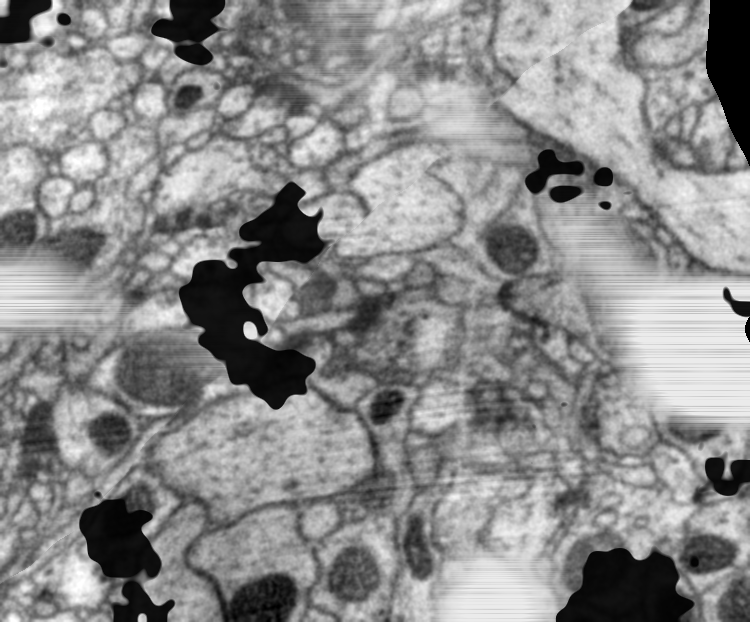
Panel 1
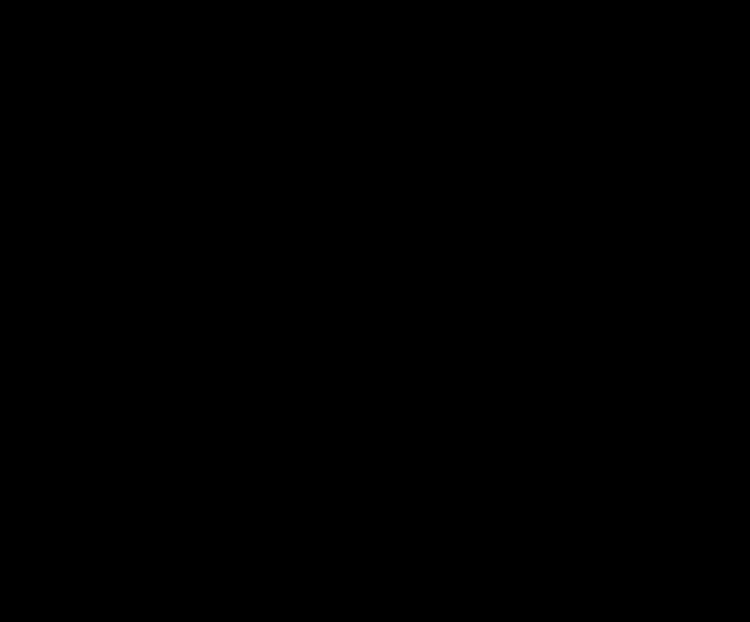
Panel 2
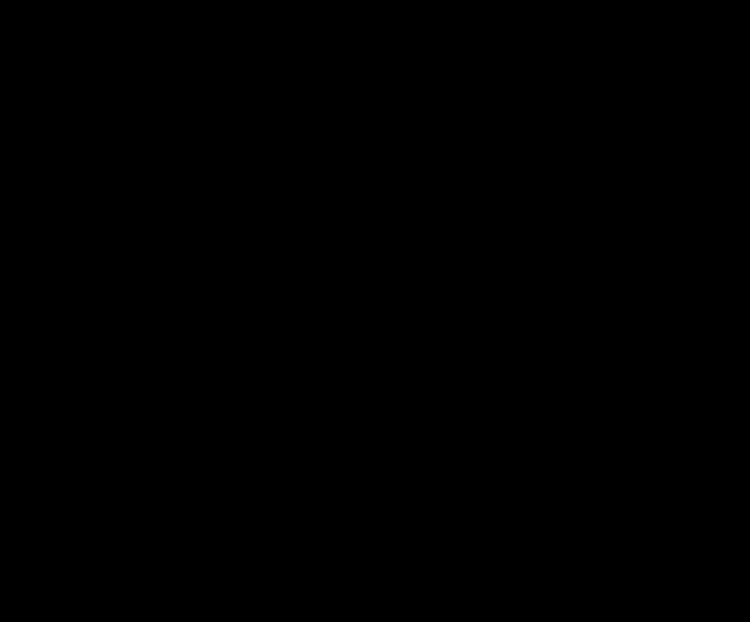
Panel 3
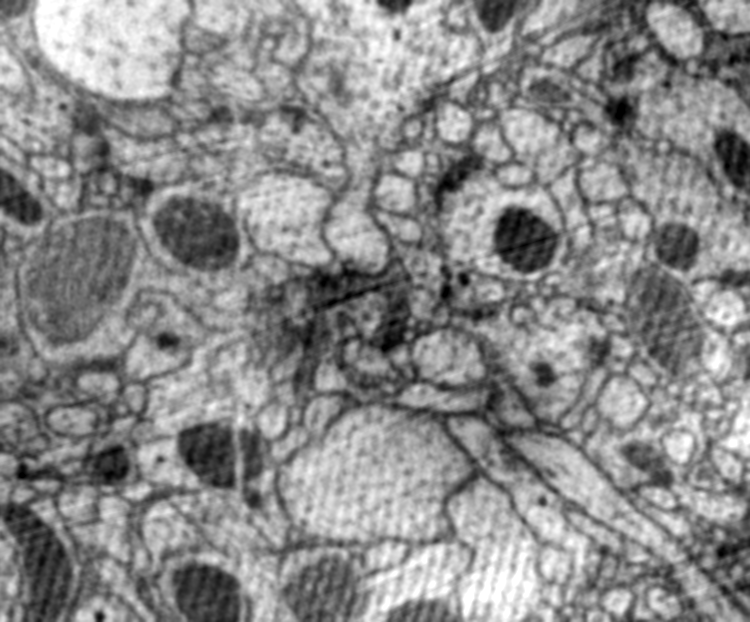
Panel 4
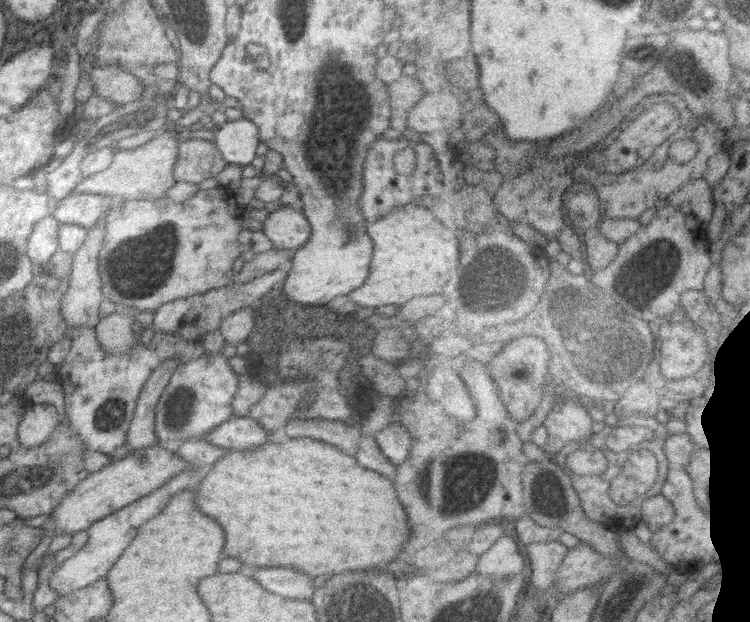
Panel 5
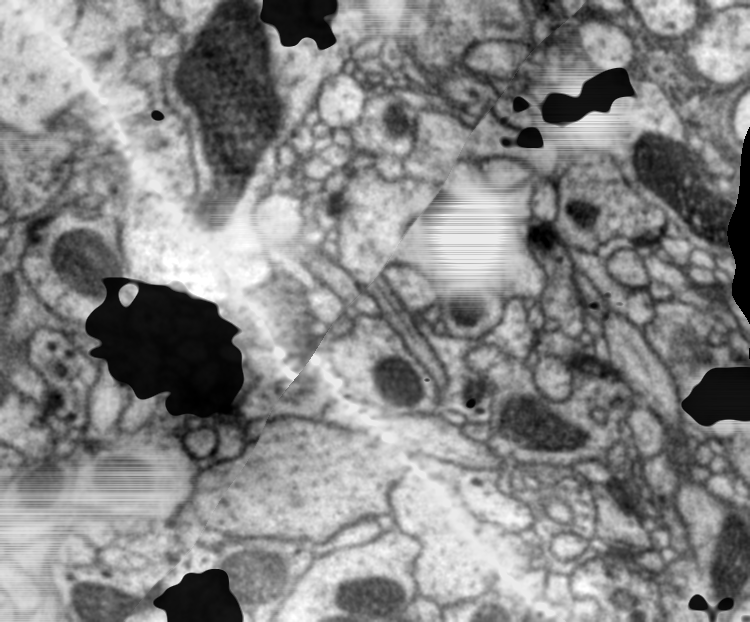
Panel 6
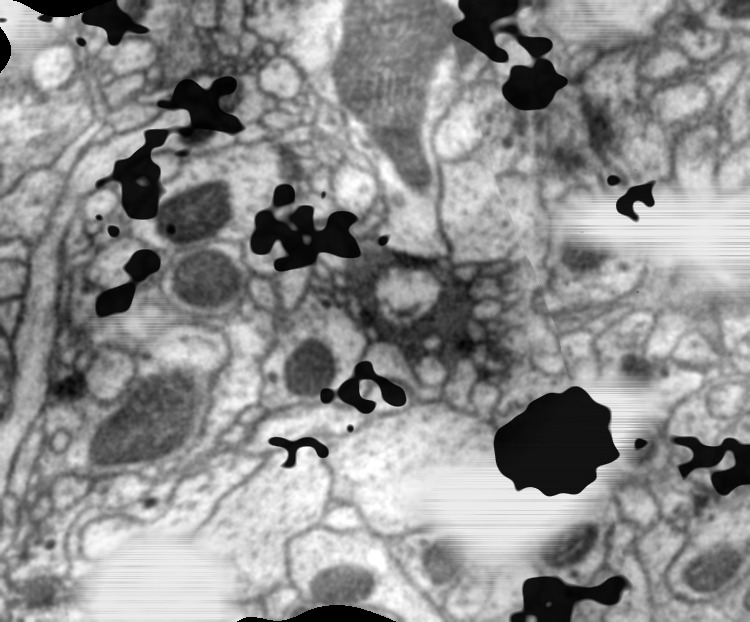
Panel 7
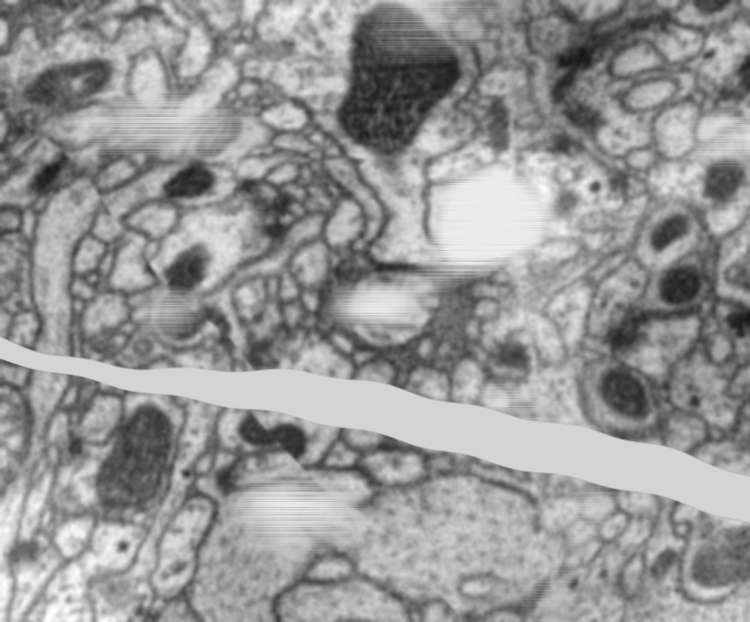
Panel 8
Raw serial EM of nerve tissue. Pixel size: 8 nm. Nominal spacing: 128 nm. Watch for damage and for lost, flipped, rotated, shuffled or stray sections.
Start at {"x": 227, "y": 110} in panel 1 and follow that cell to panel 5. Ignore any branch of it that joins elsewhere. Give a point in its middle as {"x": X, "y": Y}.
{"x": 235, "y": 141}

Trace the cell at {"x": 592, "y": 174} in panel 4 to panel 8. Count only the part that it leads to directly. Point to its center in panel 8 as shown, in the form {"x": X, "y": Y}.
{"x": 156, "y": 219}

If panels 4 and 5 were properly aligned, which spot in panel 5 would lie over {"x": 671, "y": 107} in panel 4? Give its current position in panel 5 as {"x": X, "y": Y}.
{"x": 18, "y": 140}

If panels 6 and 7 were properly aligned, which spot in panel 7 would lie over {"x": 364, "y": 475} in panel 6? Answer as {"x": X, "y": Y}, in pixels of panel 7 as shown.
{"x": 355, "y": 460}

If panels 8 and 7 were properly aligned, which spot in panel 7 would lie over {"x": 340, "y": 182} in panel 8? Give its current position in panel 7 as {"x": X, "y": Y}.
{"x": 343, "y": 152}

